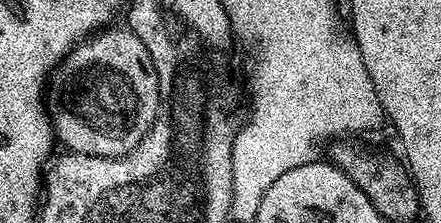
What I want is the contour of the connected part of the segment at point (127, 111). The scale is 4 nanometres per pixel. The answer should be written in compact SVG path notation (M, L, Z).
M106 27L92 34L88 39L82 41L80 45L76 45L61 61L61 64L49 74L47 82L47 112L49 120L53 122L56 140L60 144L62 141L65 144L64 148L74 153L82 153L83 155L91 155L92 157L121 157L125 153L130 153L141 142L143 135L147 135L147 131L155 123L157 112L161 106L155 63L151 63L151 55L147 51L147 47L143 47L143 39L139 39L127 27L121 27L121 29L113 28Z

